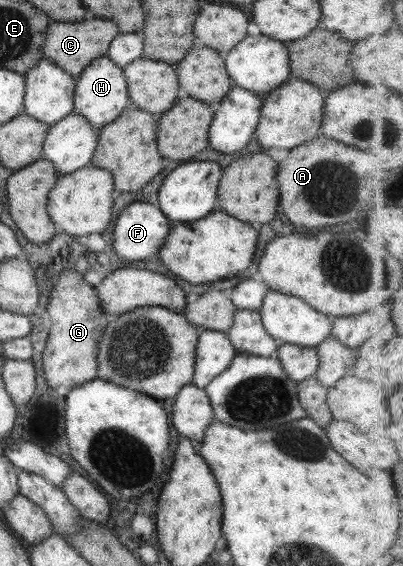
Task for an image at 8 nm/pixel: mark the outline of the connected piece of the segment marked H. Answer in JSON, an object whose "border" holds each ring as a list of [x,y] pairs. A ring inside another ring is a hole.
{"border":[[[109,57],[95,58],[75,78],[72,112],[83,116],[97,130],[109,124],[130,107],[123,71]]]}

